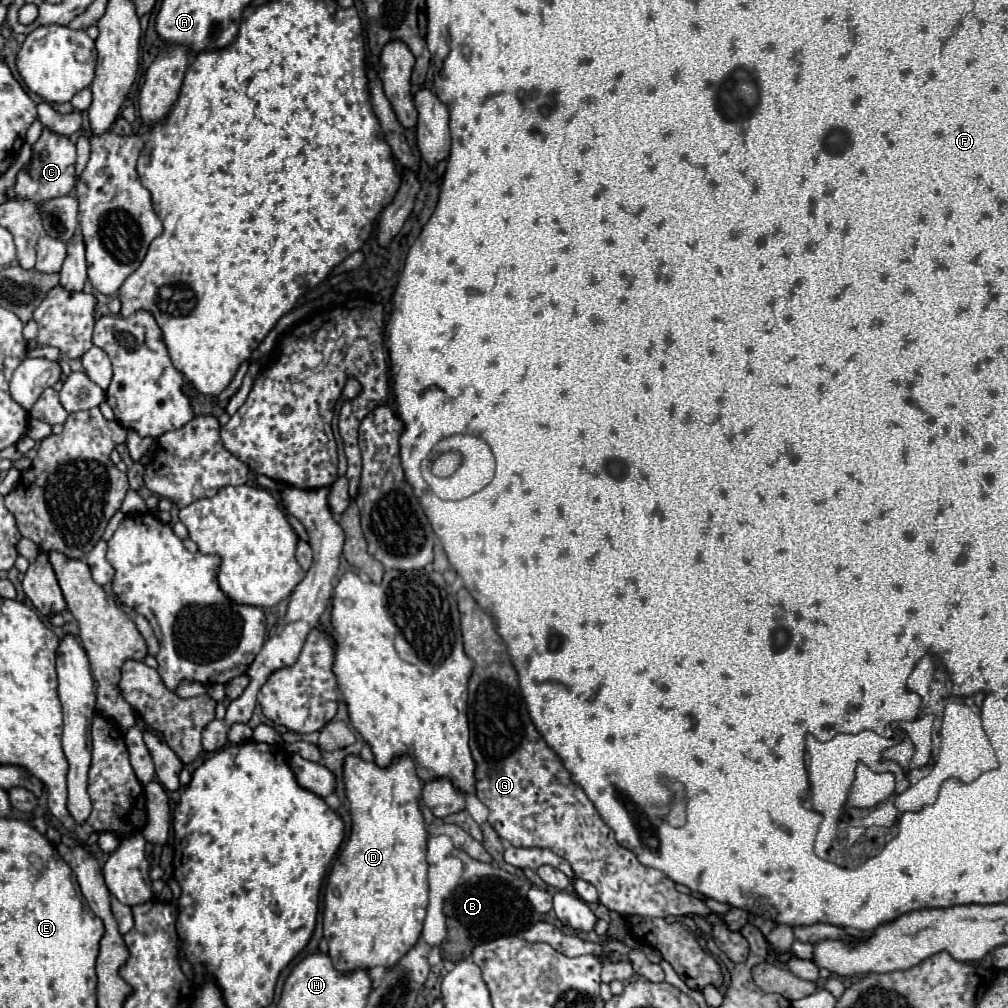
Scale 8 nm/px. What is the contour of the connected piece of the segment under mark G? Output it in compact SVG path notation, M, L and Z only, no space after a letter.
M458 591L458 609L462 623L462 639L466 655L476 663L470 685L468 685L468 721L470 721L470 749L476 761L476 795L490 809L488 823L496 829L496 833L514 847L546 847L556 855L570 861L578 879L592 883L598 889L598 901L606 905L610 911L618 911L622 915L642 915L642 917L668 917L668 915L708 915L710 909L702 899L694 895L684 895L676 891L676 883L668 879L662 871L644 867L636 855L622 847L614 831L600 819L596 807L586 797L584 789L572 781L570 771L564 767L562 759L542 741L542 735L536 731L528 711L524 697L520 693L518 675L508 657L506 643L496 633L494 621L486 615L474 597L466 591Z

